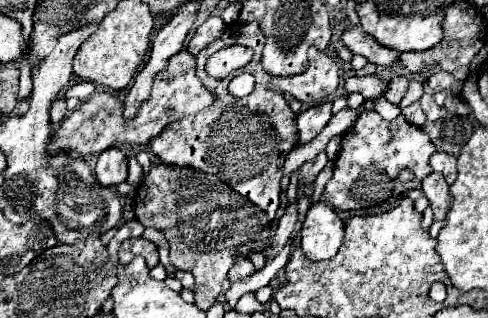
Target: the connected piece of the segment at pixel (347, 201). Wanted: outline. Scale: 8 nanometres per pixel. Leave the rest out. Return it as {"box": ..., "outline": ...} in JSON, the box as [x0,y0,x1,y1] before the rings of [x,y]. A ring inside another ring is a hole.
{"box":[322,111,436,211],"outline":[[[366,111],[342,137],[334,175],[324,189],[322,201],[336,209],[350,211],[396,199],[408,189],[420,189],[420,181],[432,173],[428,159],[434,151],[436,147],[430,143],[428,135],[420,127],[408,123],[402,115],[394,121],[386,121],[376,111]],[[400,169],[410,169],[414,179],[408,183],[396,181]]]}

